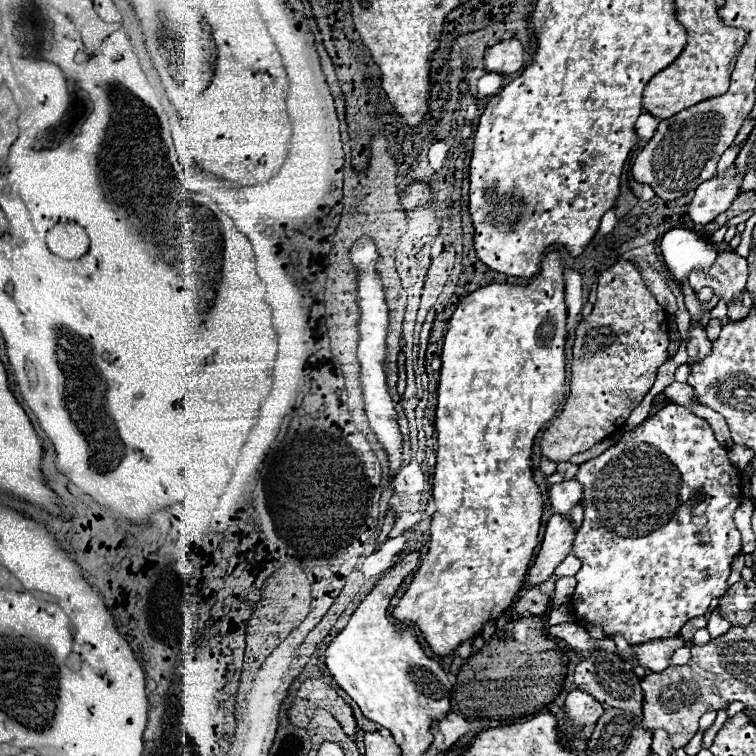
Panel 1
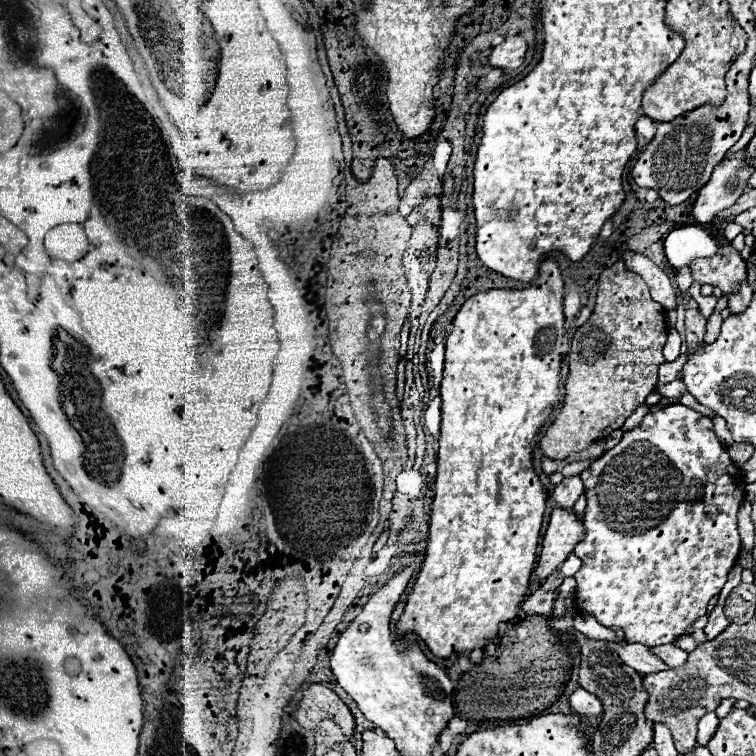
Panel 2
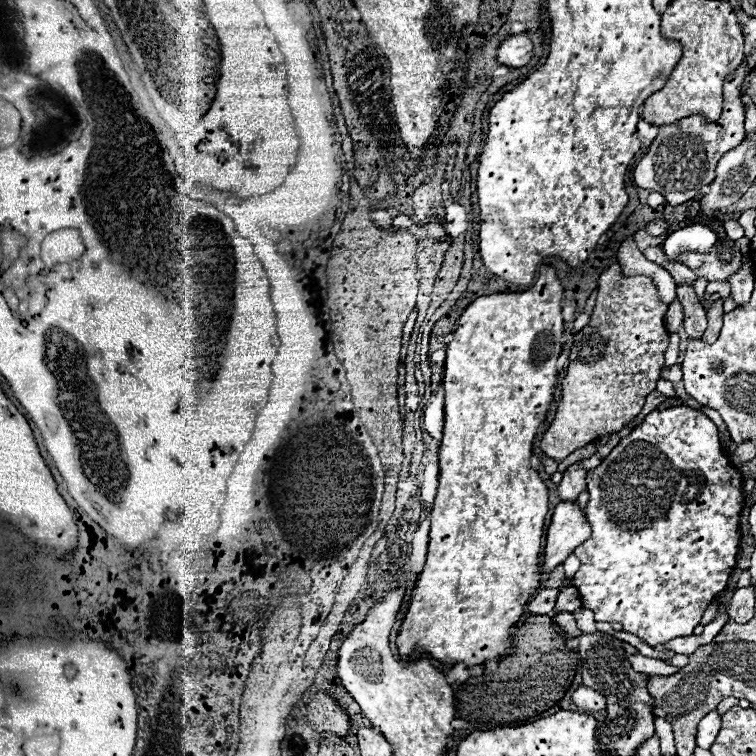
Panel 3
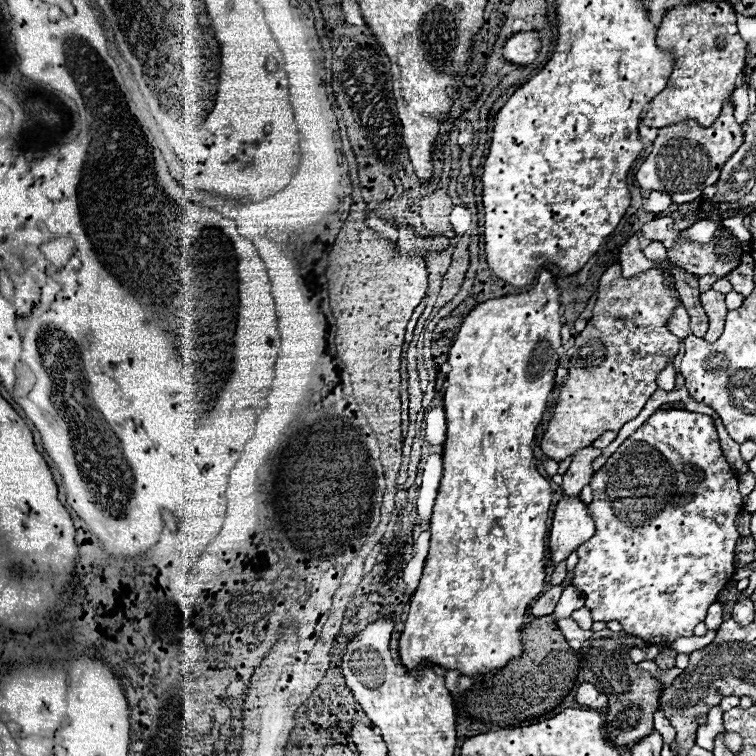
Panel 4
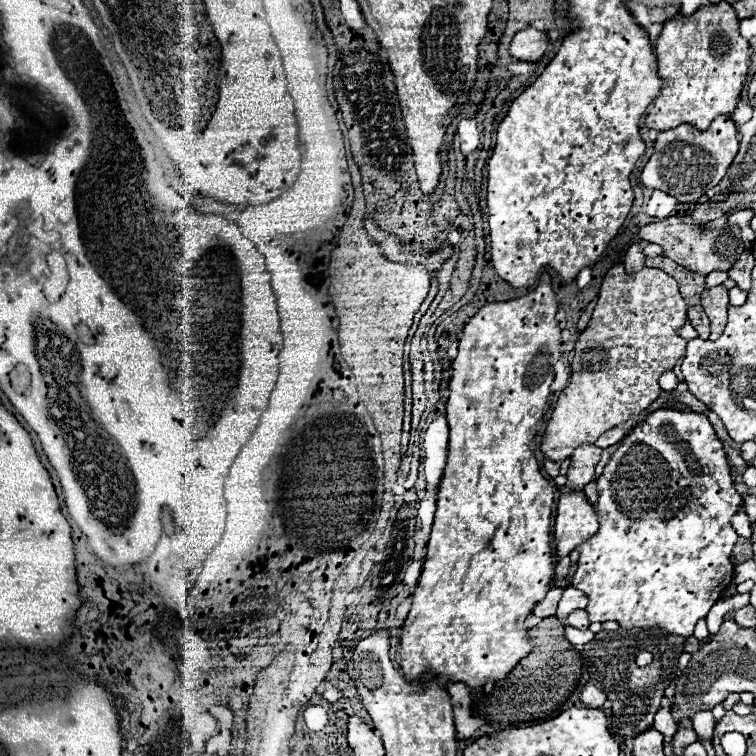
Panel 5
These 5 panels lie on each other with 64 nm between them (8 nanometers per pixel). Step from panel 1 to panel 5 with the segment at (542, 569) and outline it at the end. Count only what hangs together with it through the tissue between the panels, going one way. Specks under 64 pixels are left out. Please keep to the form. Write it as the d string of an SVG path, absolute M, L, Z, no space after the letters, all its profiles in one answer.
M566 492L558 500L554 522L554 544L558 560L586 542L598 530L598 518L584 492Z

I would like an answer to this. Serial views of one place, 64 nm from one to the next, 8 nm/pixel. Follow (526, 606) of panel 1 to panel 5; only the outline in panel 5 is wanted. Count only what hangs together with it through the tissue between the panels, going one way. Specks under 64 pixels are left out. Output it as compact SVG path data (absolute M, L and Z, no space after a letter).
M550 588L546 598L542 602L538 602L538 606L534 608L534 616L538 618L546 618L546 616L554 616L556 614L556 606L558 606L558 600L562 598L562 588Z

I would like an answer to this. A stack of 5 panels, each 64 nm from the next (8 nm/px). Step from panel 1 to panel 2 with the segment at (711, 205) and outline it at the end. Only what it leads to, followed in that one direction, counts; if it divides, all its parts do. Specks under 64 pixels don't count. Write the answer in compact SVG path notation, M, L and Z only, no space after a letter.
M744 150L736 156L722 160L718 168L714 168L710 180L698 190L696 202L692 206L692 216L698 224L708 224L720 214L728 210L746 188L752 168L744 162Z

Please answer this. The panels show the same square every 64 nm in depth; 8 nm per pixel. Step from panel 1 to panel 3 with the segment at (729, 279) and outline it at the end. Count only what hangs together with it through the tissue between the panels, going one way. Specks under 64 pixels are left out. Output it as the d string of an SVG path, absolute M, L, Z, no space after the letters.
M720 238L714 252L686 252L682 262L690 266L698 278L706 278L708 282L728 282L728 278L742 268L742 254L730 238Z

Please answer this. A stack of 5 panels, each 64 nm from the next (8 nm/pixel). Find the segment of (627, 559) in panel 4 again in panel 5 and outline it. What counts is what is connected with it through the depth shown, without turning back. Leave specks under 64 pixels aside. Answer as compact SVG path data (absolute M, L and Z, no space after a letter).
M660 408L660 410L652 412L642 424L638 424L624 438L624 442L618 446L618 450L608 460L604 472L598 476L596 486L598 486L598 502L594 504L594 512L598 516L600 528L590 540L582 542L576 572L572 576L572 586L582 590L588 596L586 612L590 616L590 622L616 620L622 628L640 628L640 630L660 628L660 630L666 630L668 634L690 638L692 632L694 632L696 622L706 618L708 610L720 600L720 594L724 592L724 588L730 584L730 580L734 576L732 546L734 546L738 534L734 532L730 520L738 512L738 508L742 506L742 496L734 488L730 468L728 468L728 460L726 460L726 454L722 450L722 442L718 440L710 420L704 414L698 414L698 412L680 412L680 410L668 410L668 408Z

